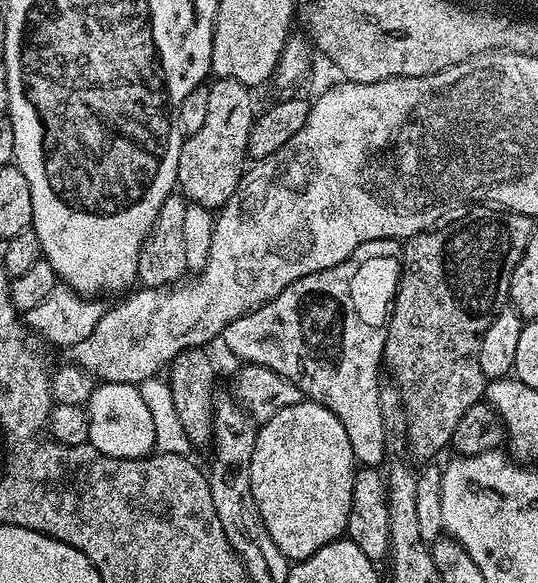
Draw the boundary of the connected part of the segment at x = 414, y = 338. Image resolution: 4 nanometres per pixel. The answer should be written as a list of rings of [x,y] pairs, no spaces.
[[[426,232],[419,233],[415,237],[406,238],[402,242],[403,254],[401,257],[399,290],[395,292],[391,316],[387,322],[387,338],[383,348],[383,361],[386,368],[387,365],[391,368],[391,373],[395,376],[393,378],[394,384],[399,390],[400,397],[403,398],[403,407],[407,414],[407,444],[412,458],[435,457],[443,448],[447,449],[451,444],[451,436],[455,432],[461,417],[465,415],[469,408],[484,400],[489,378],[481,371],[481,363],[479,362],[481,339],[485,335],[485,331],[489,331],[489,323],[493,323],[493,319],[497,319],[497,315],[503,312],[511,296],[509,283],[511,282],[513,269],[495,269],[495,273],[491,273],[491,269],[447,269],[447,265],[439,265],[439,257],[431,257],[431,253],[435,253],[435,249],[439,249],[439,241],[443,241],[443,237],[430,237]]]

